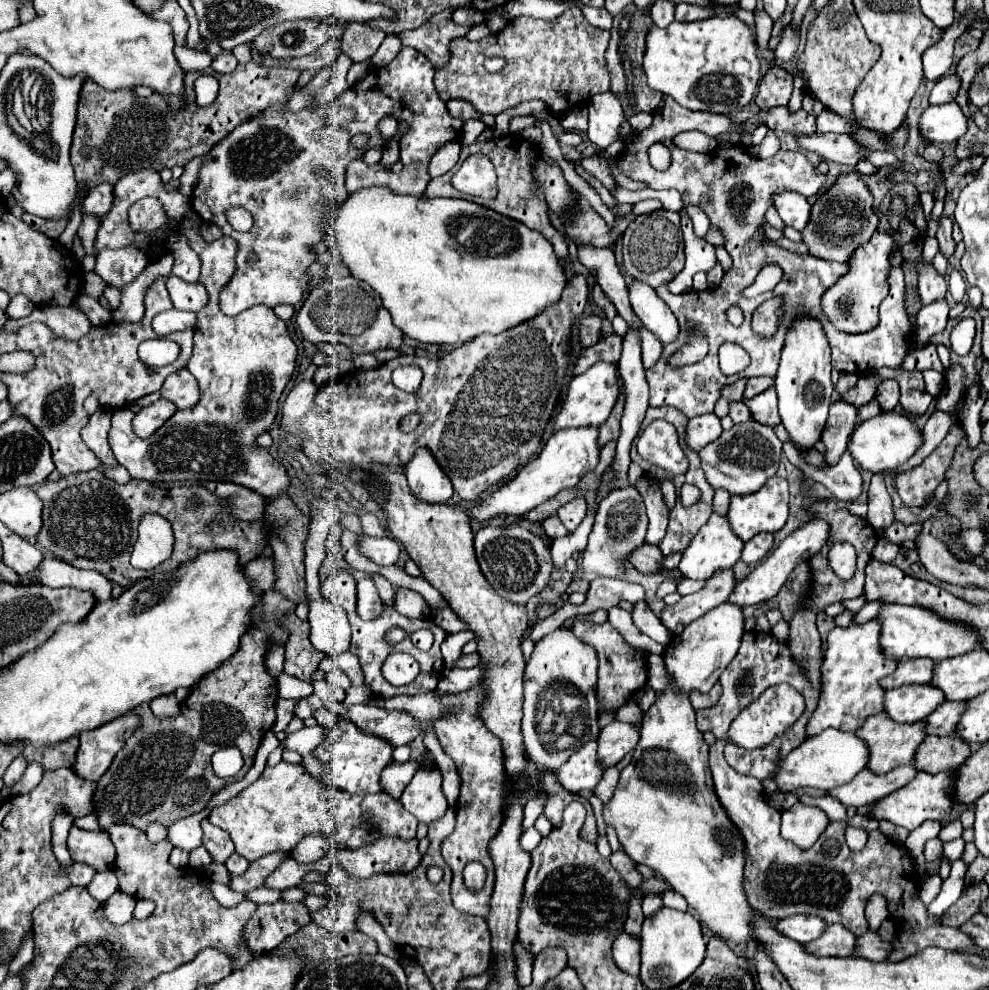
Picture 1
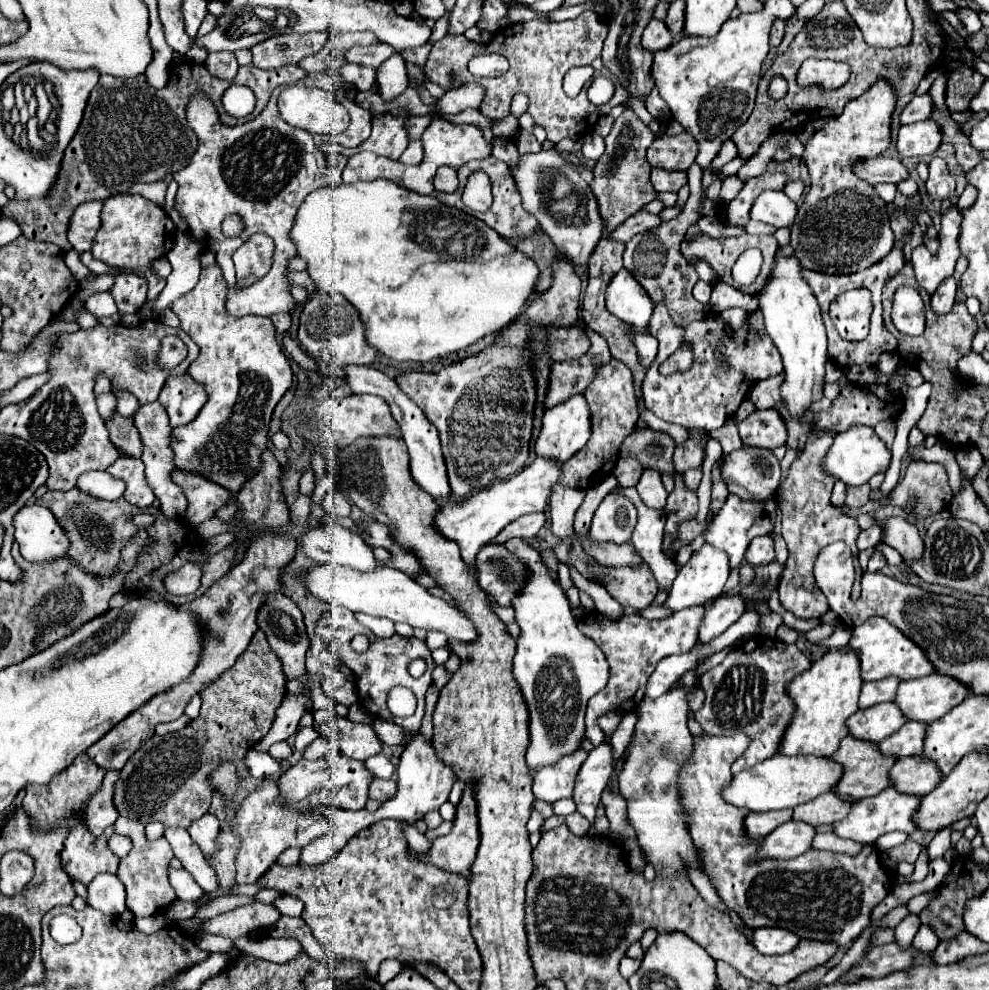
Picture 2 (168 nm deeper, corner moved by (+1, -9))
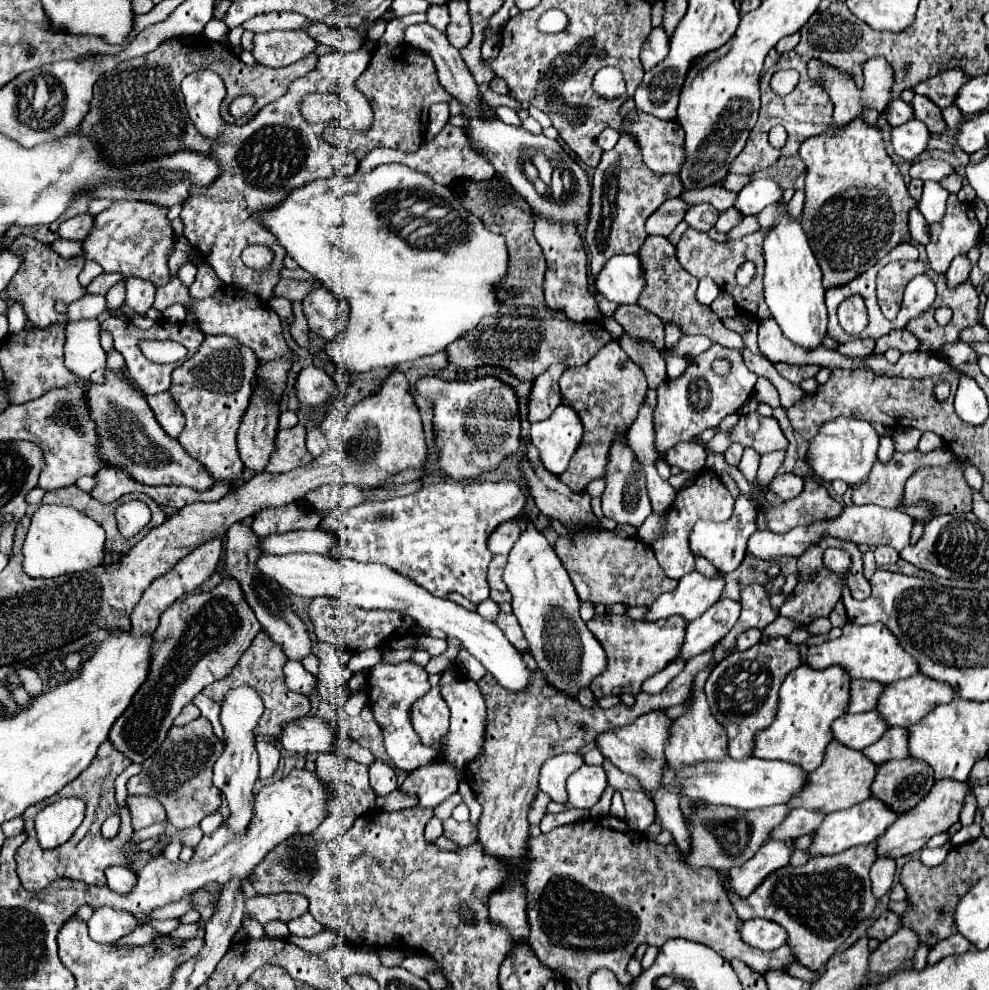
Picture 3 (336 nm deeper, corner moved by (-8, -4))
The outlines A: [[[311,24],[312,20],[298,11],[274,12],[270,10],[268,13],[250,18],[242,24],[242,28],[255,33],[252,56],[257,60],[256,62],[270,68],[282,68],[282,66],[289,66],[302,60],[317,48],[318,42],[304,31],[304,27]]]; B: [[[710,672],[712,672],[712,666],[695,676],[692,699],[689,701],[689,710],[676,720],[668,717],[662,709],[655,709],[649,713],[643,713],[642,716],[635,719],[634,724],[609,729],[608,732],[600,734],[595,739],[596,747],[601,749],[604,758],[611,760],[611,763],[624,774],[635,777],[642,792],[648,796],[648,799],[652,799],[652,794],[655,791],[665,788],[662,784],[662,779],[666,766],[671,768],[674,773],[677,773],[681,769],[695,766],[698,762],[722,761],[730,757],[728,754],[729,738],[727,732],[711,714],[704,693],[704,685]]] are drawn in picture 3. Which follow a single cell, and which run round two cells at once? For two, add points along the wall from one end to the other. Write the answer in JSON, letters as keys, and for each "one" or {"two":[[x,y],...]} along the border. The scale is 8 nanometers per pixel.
{"A":{"two":[[303,29],[271,29],[255,33]]},"B":{"two":[[674,720],[670,729],[671,735],[665,748],[667,765]]}}

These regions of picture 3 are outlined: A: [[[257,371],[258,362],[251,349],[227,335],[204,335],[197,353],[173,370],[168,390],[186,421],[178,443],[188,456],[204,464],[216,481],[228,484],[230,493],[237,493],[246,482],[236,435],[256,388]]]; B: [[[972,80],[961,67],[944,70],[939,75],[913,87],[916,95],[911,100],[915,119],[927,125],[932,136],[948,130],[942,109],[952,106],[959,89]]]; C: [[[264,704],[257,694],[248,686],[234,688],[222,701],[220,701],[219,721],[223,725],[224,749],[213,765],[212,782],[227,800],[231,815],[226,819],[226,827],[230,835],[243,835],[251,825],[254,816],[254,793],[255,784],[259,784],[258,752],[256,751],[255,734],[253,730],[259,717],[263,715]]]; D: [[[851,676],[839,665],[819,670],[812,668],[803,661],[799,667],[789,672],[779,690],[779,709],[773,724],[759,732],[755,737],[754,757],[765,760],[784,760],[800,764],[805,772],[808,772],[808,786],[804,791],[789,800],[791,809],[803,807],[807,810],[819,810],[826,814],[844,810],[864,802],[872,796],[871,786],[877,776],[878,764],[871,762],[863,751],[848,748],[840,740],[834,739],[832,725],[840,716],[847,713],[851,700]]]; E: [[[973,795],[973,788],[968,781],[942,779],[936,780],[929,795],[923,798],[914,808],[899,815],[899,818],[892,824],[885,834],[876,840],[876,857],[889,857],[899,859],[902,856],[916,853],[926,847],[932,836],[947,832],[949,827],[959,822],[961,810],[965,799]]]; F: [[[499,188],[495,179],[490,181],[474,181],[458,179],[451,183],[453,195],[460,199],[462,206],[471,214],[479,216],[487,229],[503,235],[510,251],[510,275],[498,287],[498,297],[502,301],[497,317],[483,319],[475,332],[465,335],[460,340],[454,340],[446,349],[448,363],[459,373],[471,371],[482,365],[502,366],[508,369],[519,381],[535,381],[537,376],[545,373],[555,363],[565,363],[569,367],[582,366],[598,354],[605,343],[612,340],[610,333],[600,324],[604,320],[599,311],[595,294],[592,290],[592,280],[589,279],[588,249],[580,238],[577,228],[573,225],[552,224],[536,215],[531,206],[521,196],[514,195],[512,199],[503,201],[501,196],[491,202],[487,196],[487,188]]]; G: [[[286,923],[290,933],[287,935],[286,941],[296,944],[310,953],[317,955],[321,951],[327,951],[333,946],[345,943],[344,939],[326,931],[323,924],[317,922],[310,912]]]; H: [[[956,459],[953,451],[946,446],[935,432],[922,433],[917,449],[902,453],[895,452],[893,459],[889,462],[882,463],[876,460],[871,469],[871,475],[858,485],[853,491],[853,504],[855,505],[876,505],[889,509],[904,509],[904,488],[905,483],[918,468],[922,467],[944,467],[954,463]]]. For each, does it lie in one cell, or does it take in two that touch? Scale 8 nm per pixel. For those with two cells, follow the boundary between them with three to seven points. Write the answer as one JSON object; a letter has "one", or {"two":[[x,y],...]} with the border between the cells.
{"A":"one","B":{"two":[[916,94],[923,93],[941,109]]},"C":"one","D":{"two":[[833,738],[826,746],[822,761],[813,771],[808,773]]},"E":"one","F":{"two":[[535,214],[533,235],[546,263],[543,281],[545,303],[576,322],[599,325]]},"G":{"two":[[323,928],[320,932],[309,937],[290,935]]},"H":{"two":[[945,446],[940,445],[927,452],[917,449]]}}

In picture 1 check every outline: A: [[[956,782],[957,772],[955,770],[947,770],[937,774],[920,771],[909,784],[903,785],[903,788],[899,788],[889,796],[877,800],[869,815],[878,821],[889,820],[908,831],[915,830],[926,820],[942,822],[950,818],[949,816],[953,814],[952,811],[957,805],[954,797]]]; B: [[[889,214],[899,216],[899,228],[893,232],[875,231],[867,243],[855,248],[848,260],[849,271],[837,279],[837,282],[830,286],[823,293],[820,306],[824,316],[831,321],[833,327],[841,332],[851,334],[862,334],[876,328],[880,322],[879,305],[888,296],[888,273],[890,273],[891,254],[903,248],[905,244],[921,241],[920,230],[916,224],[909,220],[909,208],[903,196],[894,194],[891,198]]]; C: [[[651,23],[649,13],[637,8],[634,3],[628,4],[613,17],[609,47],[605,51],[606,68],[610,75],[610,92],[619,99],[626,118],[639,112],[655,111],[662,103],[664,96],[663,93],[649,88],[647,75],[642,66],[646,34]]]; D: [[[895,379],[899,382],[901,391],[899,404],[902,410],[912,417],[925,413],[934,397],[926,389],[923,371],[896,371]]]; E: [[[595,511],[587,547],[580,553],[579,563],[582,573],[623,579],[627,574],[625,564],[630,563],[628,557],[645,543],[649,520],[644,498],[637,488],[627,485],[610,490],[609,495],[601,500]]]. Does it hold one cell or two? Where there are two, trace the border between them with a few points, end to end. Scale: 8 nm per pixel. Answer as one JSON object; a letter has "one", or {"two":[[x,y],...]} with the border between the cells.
{"A":"one","B":"one","C":"one","D":"one","E":"one"}

